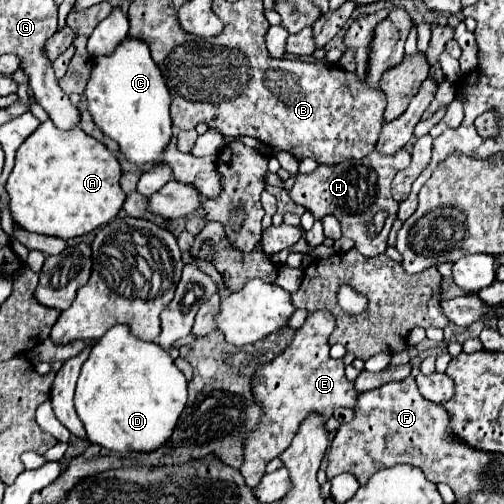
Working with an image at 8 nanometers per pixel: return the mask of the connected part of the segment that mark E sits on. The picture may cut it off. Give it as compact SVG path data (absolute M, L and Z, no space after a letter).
M313 311L307 315L303 327L295 333L289 347L255 373L253 393L261 401L263 419L257 431L249 435L249 441L245 441L245 463L239 469L249 487L257 487L265 475L267 463L289 447L305 415L317 411L329 419L337 407L357 407L359 393L355 391L353 381L345 377L343 361L329 355L329 335L333 329L335 319L329 311Z

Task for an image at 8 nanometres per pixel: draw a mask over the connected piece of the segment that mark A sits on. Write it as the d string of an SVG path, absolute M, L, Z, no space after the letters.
M47 119L17 149L15 167L7 181L7 193L11 197L9 209L13 221L27 231L45 233L61 239L79 237L83 233L91 233L93 229L117 217L127 197L119 185L119 179L121 179L121 163L113 151L109 151L95 137L87 135L81 127L61 131L51 123L51 119Z

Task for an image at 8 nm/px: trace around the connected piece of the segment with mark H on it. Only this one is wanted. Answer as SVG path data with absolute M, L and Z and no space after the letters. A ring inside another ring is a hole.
M408 145L408 151L403 147L403 149L399 149L399 151L393 153L393 155L385 155L385 153L377 151L377 149L373 149L373 151L371 151L367 157L363 157L363 159L347 159L347 161L341 161L341 163L335 163L335 165L325 165L325 163L321 163L321 165L317 165L317 169L315 169L313 173L309 173L309 175L297 175L295 185L293 185L293 189L289 191L289 197L291 197L295 203L299 203L299 205L303 205L305 209L309 209L315 219L323 219L325 215L335 215L335 217L339 219L341 227L343 227L343 235L355 241L357 251L361 251L361 255L365 255L365 257L375 257L375 255L379 255L379 253L385 251L385 247L387 247L387 235L389 235L389 231L391 231L393 221L397 219L397 207L399 207L399 203L397 203L397 201L393 199L393 195L391 195L391 181L393 181L393 177L395 177L395 173L397 173L399 169L405 169L405 167L411 163L411 155L409 155L409 152L412 151L412 148L413 145ZM379 211L387 211L389 215L387 215L387 219L385 219L383 229L381 229L377 235L371 237L371 235L369 235L369 225L371 225L371 219L373 219Z

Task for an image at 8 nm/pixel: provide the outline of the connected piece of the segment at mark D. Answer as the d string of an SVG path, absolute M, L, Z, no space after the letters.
M113 325L91 349L89 359L81 367L81 375L75 389L75 411L83 421L87 431L87 439L97 443L109 451L153 451L153 447L161 447L187 403L187 381L185 375L177 369L167 351L163 351L157 343L141 341L131 333L127 325Z

